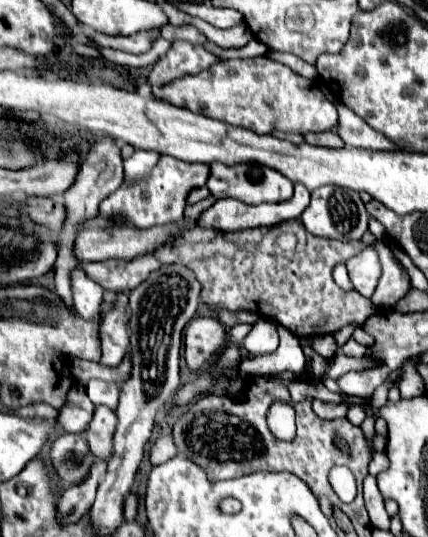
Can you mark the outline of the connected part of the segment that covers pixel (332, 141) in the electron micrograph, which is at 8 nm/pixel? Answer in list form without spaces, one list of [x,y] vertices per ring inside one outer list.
[[[309,133],[305,135],[305,141],[311,145],[319,145],[319,147],[331,147],[331,149],[341,149],[345,147],[343,139],[337,133]]]

